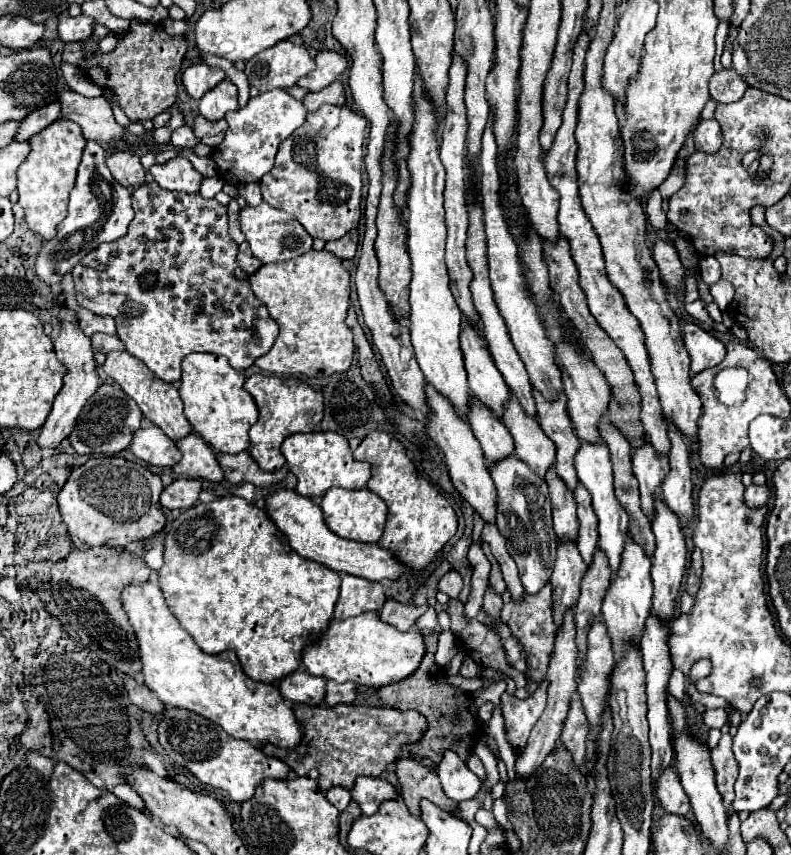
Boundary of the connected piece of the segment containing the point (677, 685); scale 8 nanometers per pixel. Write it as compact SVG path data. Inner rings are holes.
M673 669L668 683L668 691L680 701L683 701L685 698L686 681L687 679L681 671Z

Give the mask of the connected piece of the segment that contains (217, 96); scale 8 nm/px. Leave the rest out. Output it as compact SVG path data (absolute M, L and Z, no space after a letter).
M223 79L209 93L205 93L199 101L199 113L209 121L217 121L227 111L235 111L237 107L239 107L237 87L229 79Z

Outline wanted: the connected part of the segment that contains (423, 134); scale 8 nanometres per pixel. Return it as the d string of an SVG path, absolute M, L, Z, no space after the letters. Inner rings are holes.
M423 93L413 97L417 123L411 133L413 149L407 157L407 167L411 171L411 189L407 191L407 249L411 255L411 295L409 295L409 331L411 343L415 347L417 363L427 379L467 421L471 409L471 389L467 383L467 373L463 367L461 351L461 311L453 301L449 289L449 275L445 269L445 211L443 211L443 187L445 187L445 169L439 161L439 143L437 143L437 123L433 117L431 103Z

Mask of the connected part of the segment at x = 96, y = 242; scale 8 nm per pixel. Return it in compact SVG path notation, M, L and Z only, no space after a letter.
M87 141L77 171L77 181L69 197L69 215L57 227L57 235L49 241L43 241L41 251L35 259L37 277L51 287L57 287L63 275L71 271L87 253L97 249L101 243L123 237L127 233L127 225L133 219L131 191L111 177L105 159L105 147L95 141Z

